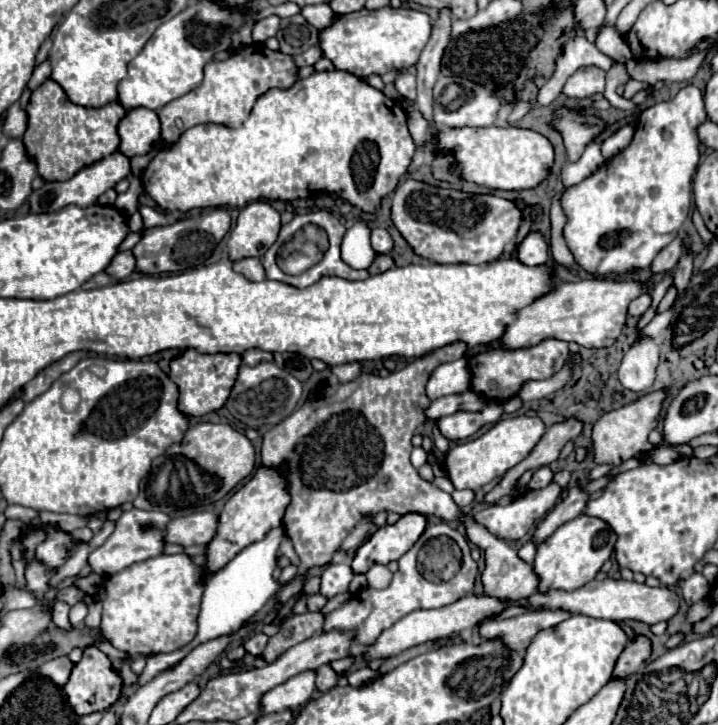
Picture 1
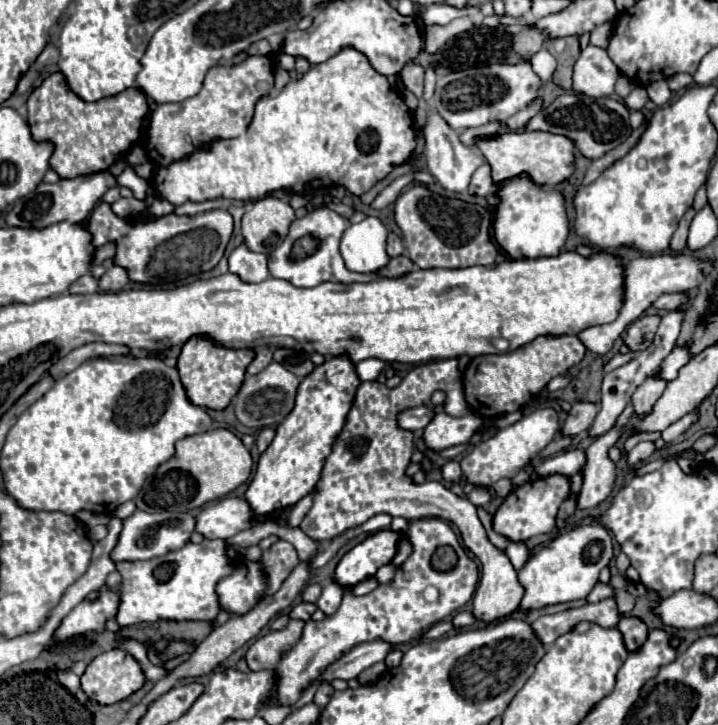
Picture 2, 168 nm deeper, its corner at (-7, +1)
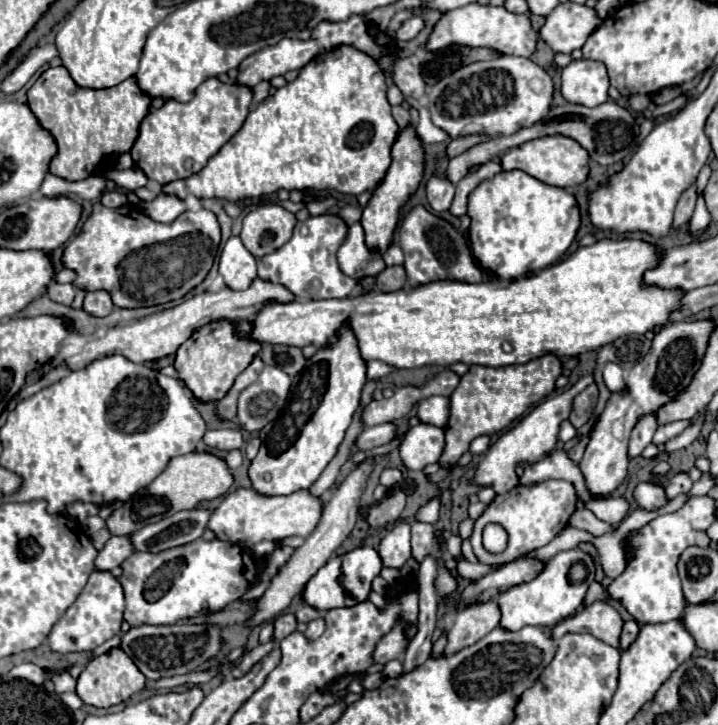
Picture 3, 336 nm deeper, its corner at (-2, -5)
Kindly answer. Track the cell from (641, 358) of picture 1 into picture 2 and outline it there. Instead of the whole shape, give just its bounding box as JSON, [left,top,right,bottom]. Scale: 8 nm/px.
[632,373,666,419]

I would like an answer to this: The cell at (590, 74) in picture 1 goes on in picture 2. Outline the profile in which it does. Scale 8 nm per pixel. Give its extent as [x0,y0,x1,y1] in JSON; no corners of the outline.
[572,45,620,97]

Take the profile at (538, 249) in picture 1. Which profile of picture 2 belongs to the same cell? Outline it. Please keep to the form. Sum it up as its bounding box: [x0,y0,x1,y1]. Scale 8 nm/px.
[492,173,570,259]

